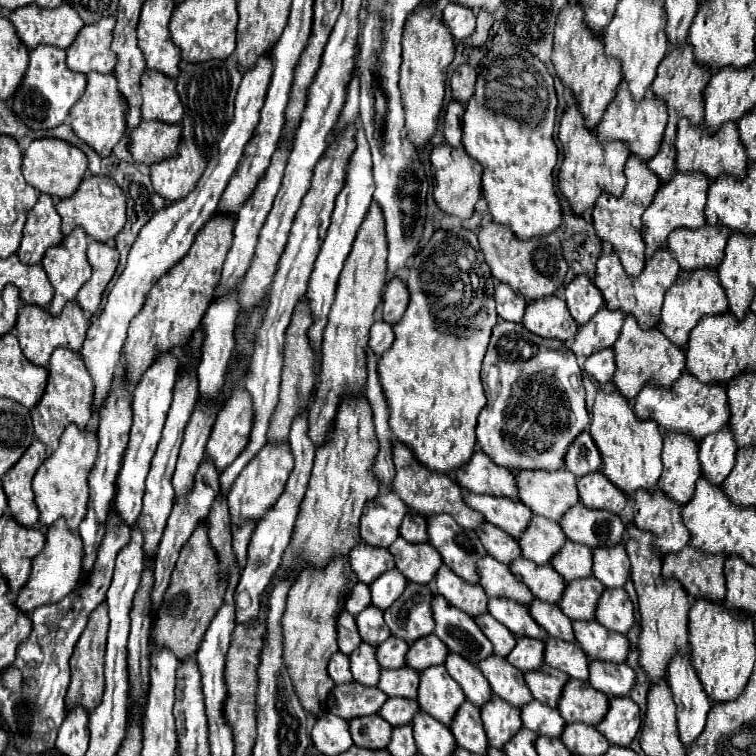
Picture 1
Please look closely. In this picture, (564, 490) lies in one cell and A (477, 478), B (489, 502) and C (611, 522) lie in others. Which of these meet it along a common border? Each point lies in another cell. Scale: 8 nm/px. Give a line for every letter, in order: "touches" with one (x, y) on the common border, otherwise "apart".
A: touches (516, 485)
B: touches (527, 506)
C: touches (567, 510)

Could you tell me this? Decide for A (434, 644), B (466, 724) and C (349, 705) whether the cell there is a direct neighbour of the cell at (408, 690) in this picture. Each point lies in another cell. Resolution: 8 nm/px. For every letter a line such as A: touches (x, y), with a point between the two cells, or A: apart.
A: touches (413, 667)
B: apart
C: touches (382, 691)

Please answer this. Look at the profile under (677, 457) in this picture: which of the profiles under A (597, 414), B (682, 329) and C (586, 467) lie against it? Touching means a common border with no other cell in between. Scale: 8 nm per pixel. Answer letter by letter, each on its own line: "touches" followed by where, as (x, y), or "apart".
A: touches (661, 459)
B: apart
C: apart

